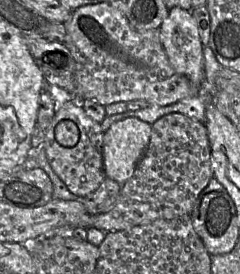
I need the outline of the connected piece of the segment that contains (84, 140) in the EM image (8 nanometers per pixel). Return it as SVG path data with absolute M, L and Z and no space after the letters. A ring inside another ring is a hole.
M69 99L62 105L58 105L52 123L45 134L44 148L49 164L77 198L84 198L92 193L106 177L102 151L104 133L101 123L96 122L84 112L78 99ZM62 120L72 120L78 127L80 136L75 146L64 147L57 142L55 128Z

